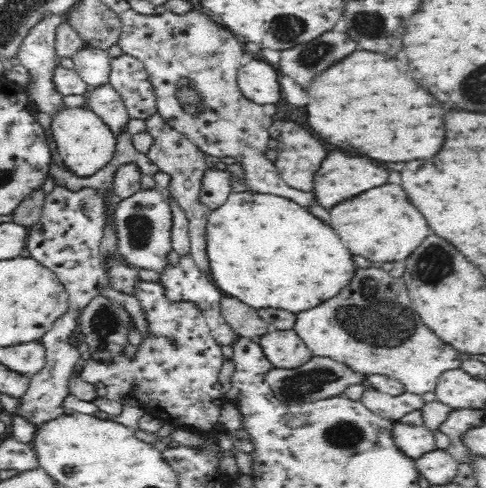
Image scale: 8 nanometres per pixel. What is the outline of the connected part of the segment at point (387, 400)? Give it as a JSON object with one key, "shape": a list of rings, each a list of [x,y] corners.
{"shape":[[[366,389],[360,401],[371,412],[396,422],[413,410],[421,410],[425,404],[421,395],[415,393],[405,391],[399,396],[391,396],[372,389]]]}

